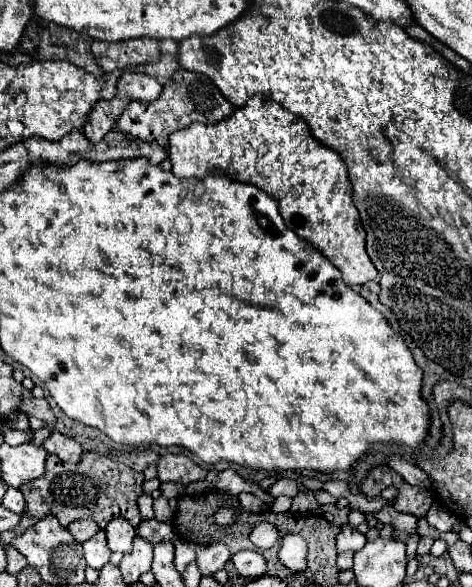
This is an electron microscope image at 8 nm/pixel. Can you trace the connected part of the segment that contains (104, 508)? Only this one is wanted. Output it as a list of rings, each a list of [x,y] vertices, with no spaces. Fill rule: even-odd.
[[[85,451],[79,463],[63,463],[59,457],[49,455],[45,463],[45,473],[39,479],[23,483],[19,491],[27,501],[27,513],[41,519],[45,515],[55,515],[63,527],[69,523],[91,517],[101,529],[115,517],[125,517],[131,525],[141,523],[137,509],[137,497],[143,493],[143,473],[113,461],[107,455]]]

